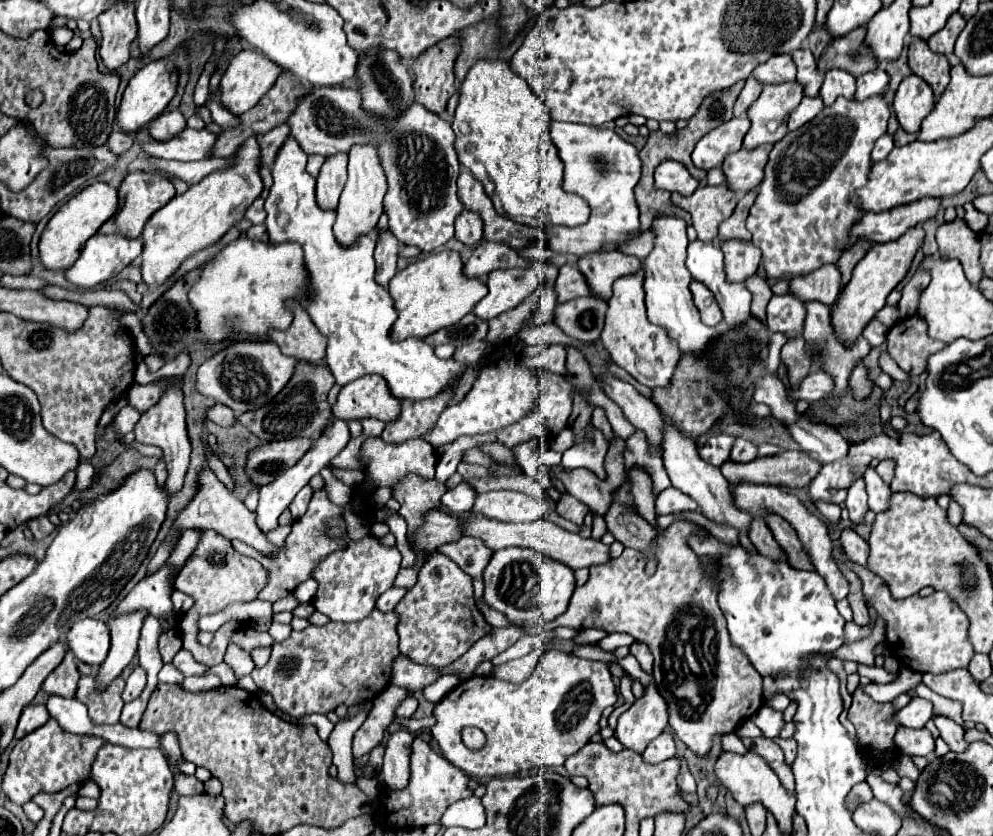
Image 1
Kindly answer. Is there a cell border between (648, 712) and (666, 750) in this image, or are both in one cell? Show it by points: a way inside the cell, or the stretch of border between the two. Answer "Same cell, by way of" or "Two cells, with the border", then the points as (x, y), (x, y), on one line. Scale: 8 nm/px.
Two cells, with the border (642, 754), (645, 751), (645, 748), (647, 748), (647, 746), (655, 738), (657, 738), (659, 734), (662, 734), (664, 731), (669, 730)

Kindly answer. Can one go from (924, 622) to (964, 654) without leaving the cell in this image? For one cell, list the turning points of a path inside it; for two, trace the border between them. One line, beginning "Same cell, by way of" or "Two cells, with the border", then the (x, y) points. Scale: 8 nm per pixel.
Same cell, by way of (965, 651)

